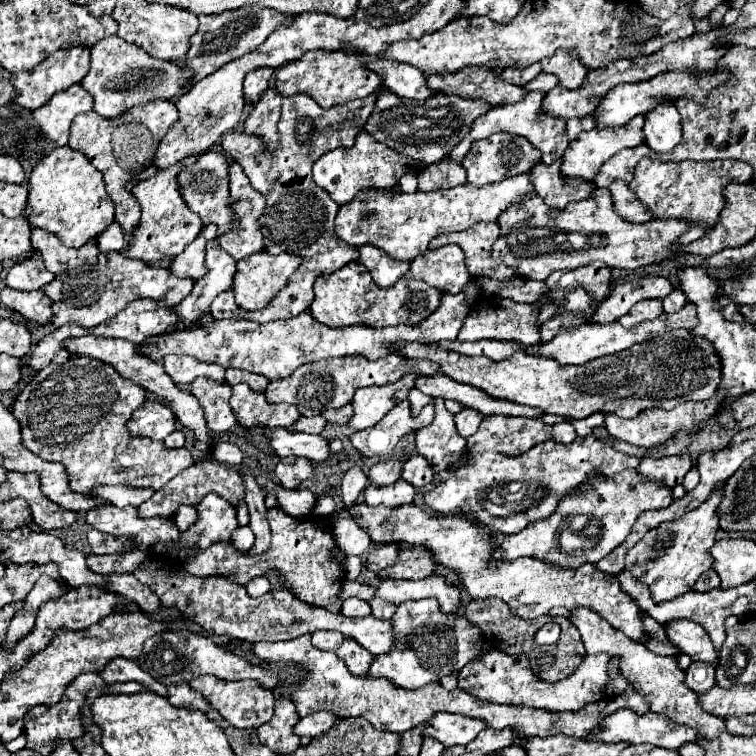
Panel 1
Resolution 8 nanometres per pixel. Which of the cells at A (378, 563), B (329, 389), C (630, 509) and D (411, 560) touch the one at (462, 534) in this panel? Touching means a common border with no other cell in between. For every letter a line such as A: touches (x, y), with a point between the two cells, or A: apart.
A: touches (387, 544)
B: apart
C: touches (538, 559)
D: touches (425, 547)

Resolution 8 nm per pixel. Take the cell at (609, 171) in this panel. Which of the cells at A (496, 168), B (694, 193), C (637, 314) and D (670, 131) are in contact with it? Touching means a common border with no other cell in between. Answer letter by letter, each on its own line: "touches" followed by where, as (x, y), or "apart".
A: apart
B: touches (637, 165)
C: apart
D: touches (650, 148)

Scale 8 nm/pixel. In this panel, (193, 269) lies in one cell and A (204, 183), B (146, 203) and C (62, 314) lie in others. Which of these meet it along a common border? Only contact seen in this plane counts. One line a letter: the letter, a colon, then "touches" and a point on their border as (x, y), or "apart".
A: touches (211, 223)
B: touches (190, 243)
C: touches (179, 276)

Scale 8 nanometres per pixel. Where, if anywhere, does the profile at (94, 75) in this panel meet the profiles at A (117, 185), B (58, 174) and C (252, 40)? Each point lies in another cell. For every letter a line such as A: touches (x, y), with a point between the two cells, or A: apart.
A: touches (128, 109)
B: apart
C: touches (188, 68)

